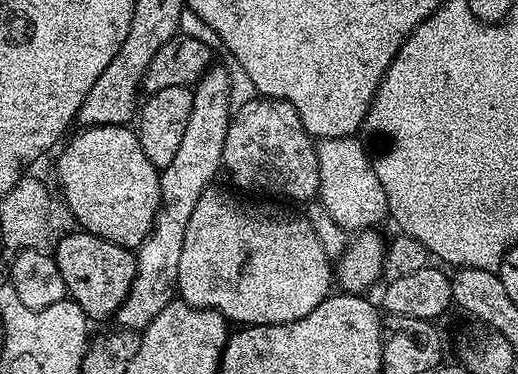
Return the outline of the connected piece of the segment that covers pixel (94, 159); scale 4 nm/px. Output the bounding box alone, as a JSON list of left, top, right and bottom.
[57,124,161,250]

